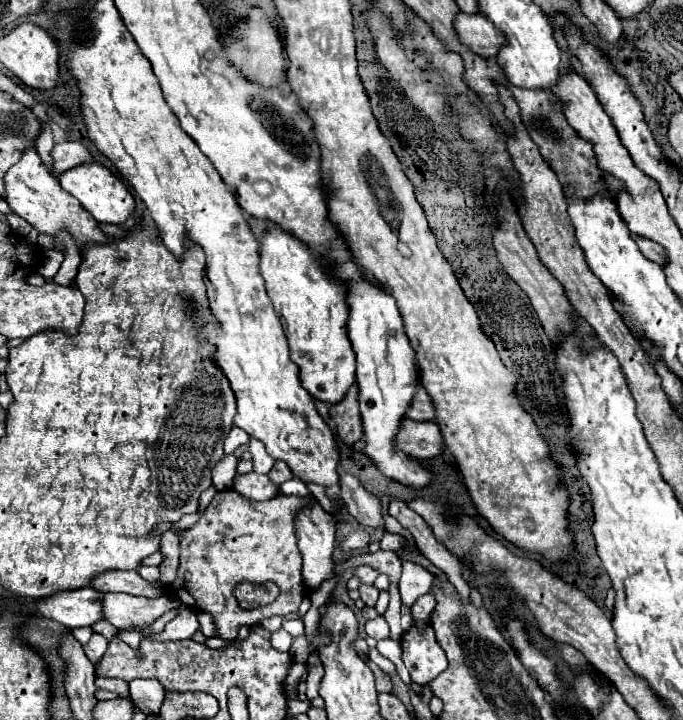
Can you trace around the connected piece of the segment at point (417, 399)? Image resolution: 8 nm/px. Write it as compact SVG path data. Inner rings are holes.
M423 387L417 389L411 405L407 407L407 413L405 413L407 419L413 419L413 421L431 421L435 417L435 409L431 405L431 399L429 395L423 391Z

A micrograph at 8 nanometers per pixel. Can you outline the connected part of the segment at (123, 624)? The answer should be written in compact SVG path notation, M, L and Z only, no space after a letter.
M103 593L101 599L105 619L117 629L143 627L161 617L165 611L177 609L179 601L169 593L163 593L157 599L123 595L123 593Z

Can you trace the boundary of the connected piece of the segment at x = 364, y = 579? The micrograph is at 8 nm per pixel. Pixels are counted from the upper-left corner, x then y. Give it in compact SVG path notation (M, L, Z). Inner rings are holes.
M361 566L355 569L355 573L353 573L361 583L365 583L365 585L373 585L373 581L375 581L375 577L378 577L379 572L371 569L369 566Z

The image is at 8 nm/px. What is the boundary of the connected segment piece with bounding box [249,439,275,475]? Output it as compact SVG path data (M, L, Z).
M249 439L249 451L253 455L253 465L255 465L255 471L261 473L261 475L267 475L273 467L273 459L267 455L263 443L259 443L259 439Z

